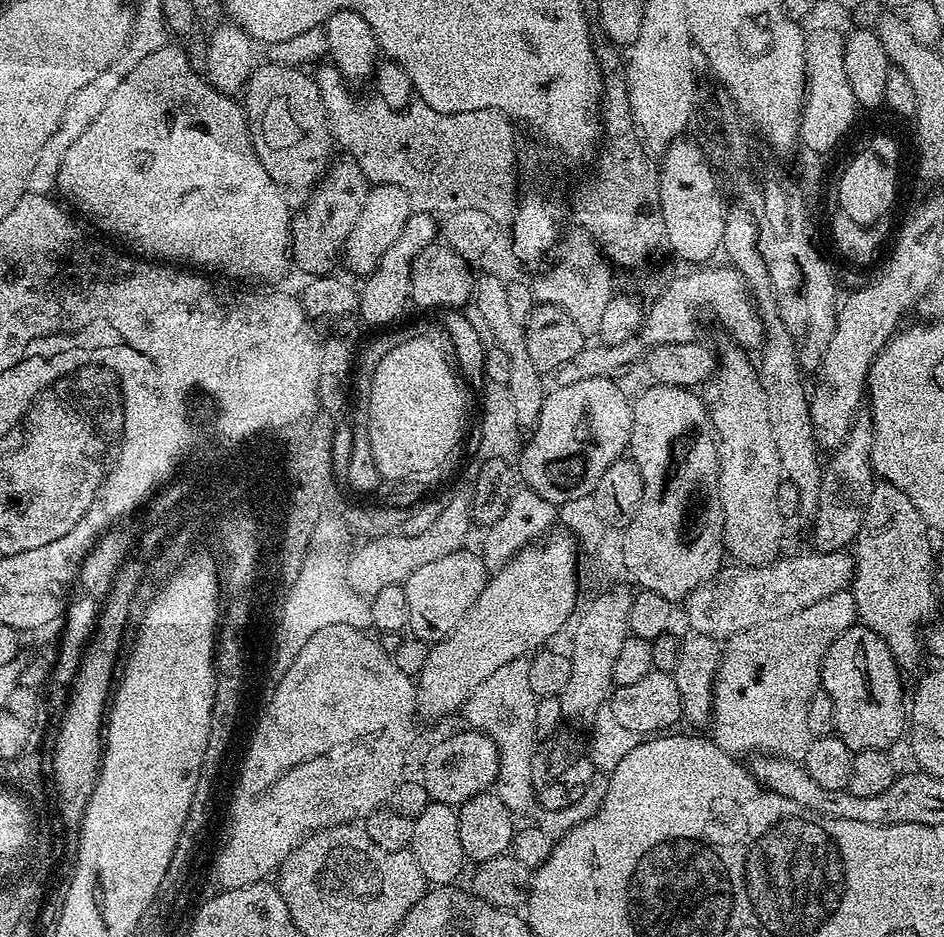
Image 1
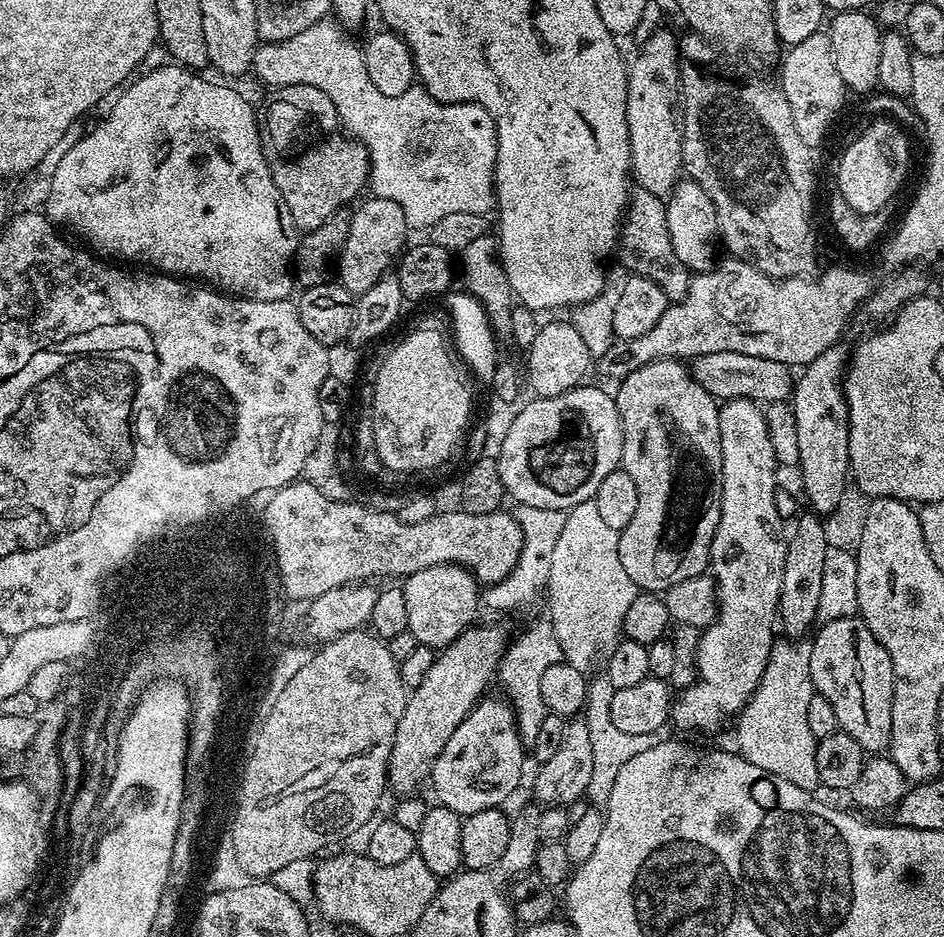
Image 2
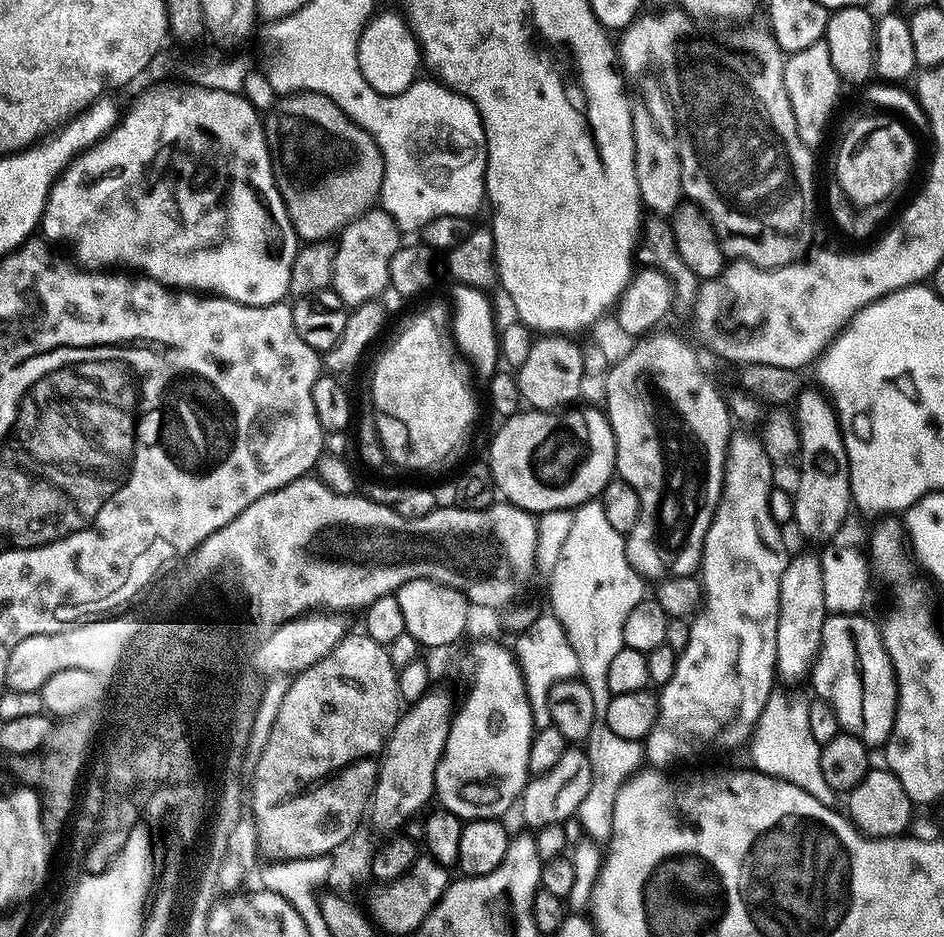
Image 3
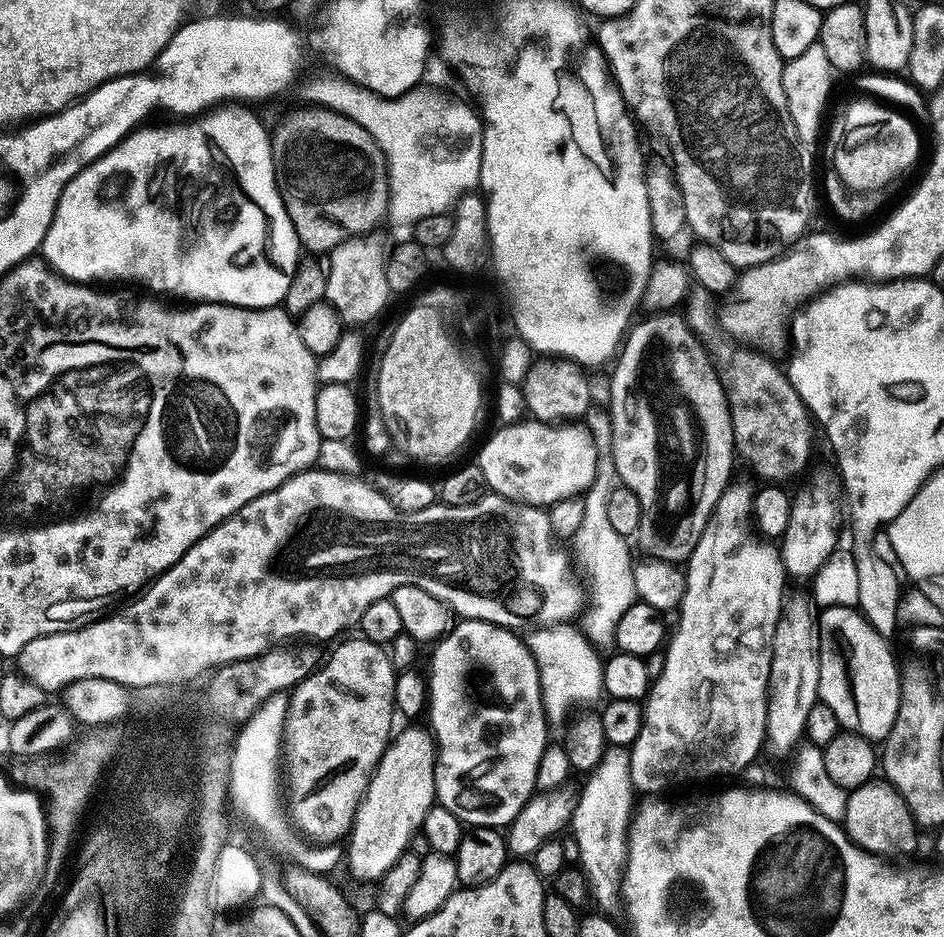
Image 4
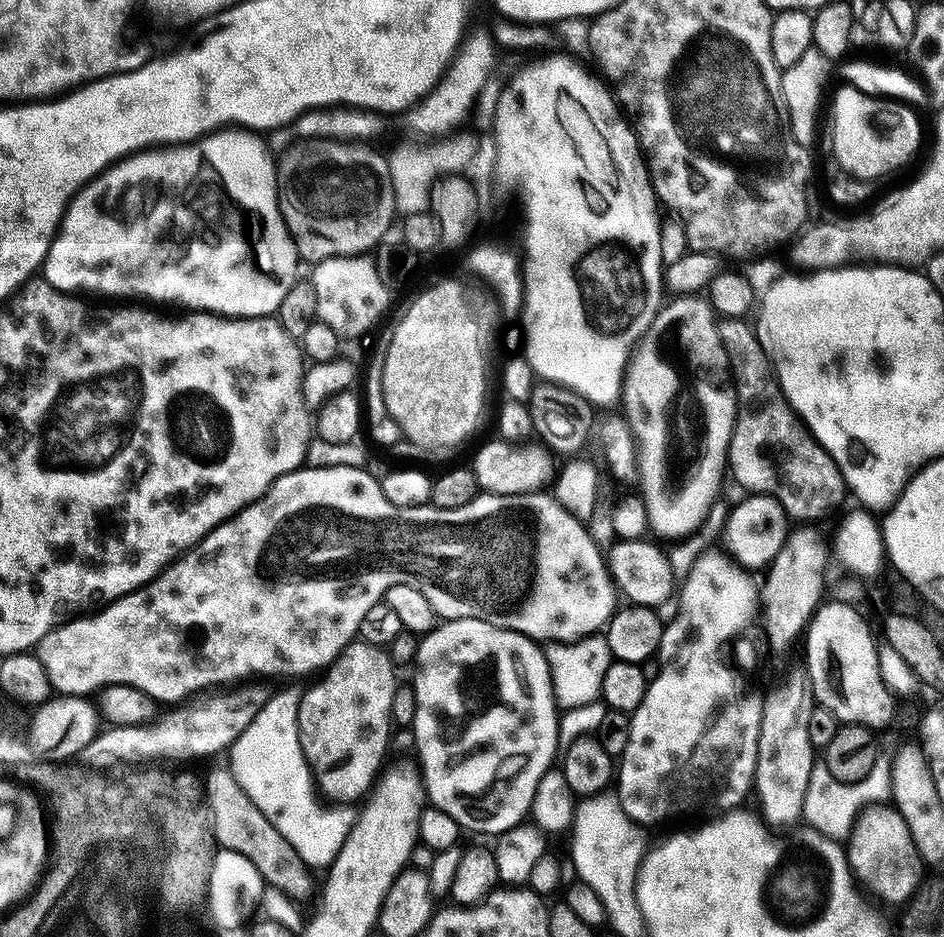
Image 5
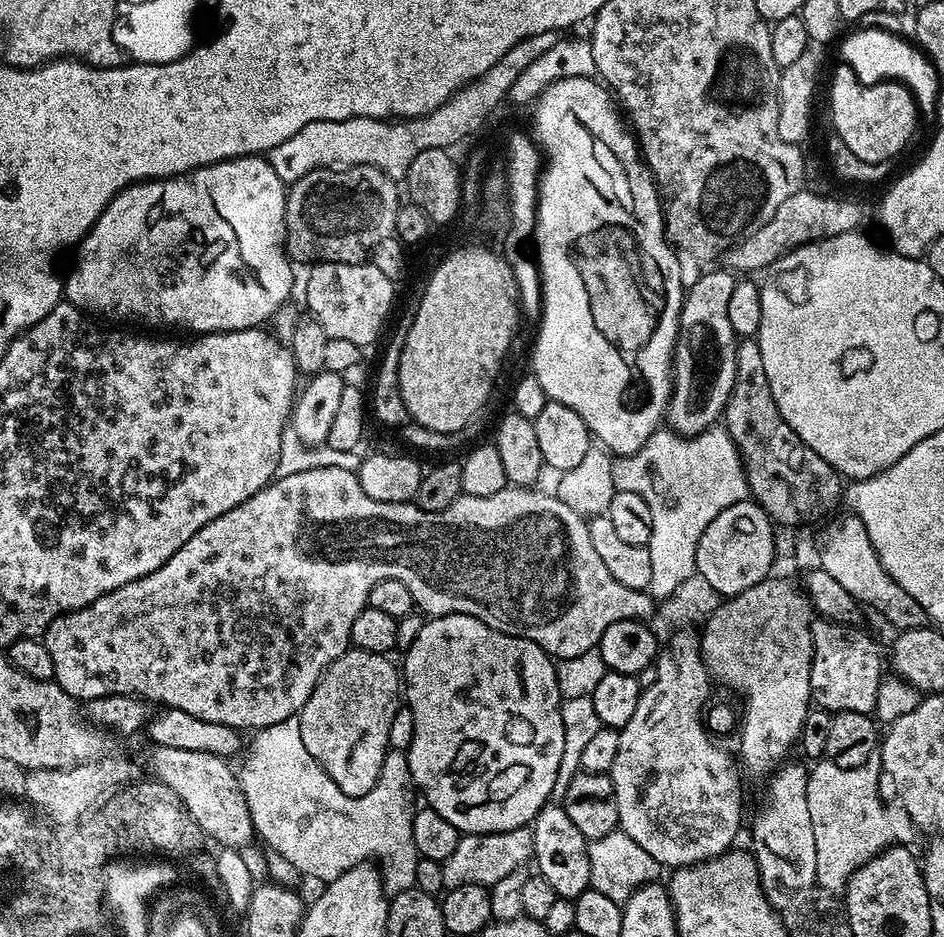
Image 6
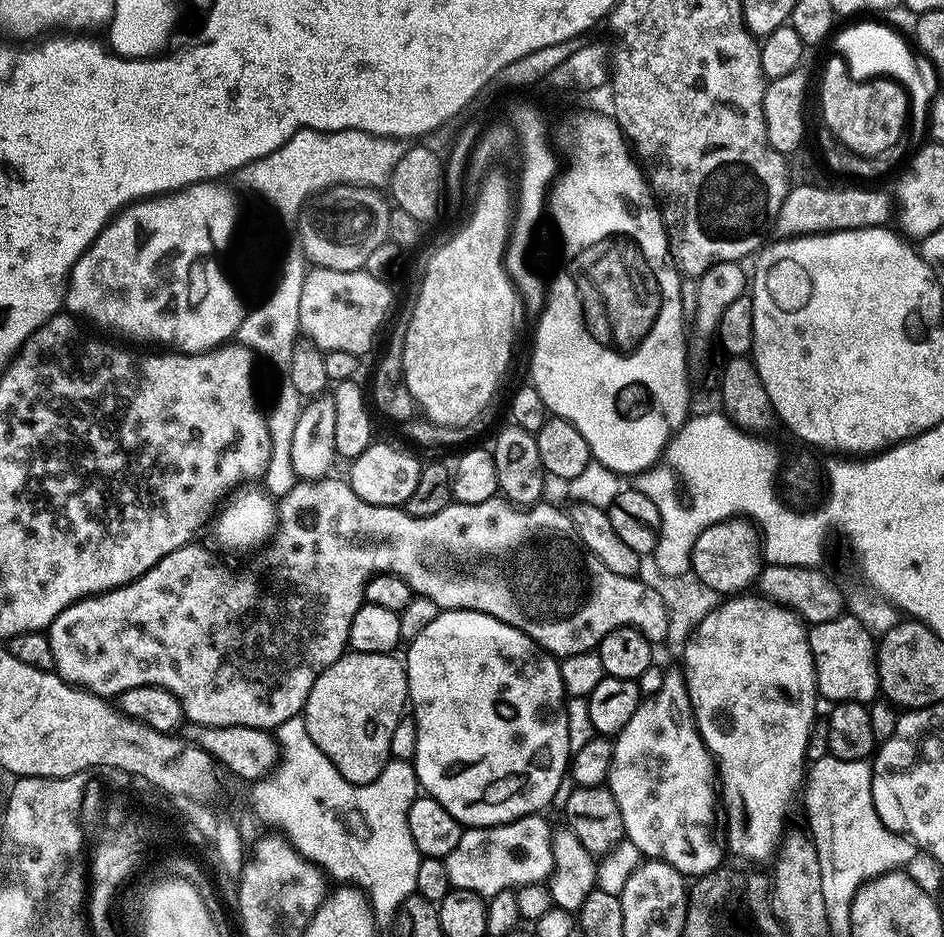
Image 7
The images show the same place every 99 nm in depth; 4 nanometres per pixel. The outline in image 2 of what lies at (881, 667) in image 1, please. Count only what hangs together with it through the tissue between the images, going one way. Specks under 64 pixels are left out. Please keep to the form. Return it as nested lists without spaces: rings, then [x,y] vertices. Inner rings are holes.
[[[843,616],[840,620],[829,620],[823,625],[824,629],[816,636],[816,641],[807,649],[810,654],[810,674],[812,675],[813,689],[822,698],[826,698],[826,702],[830,702],[830,706],[834,706],[834,714],[838,714],[838,722],[840,723],[839,731],[850,734],[850,738],[854,738],[854,742],[858,742],[858,746],[864,748],[865,753],[880,754],[885,751],[890,742],[890,726],[892,725],[892,707],[894,706],[894,674],[892,673],[892,663],[888,657],[888,651],[880,645],[878,638],[874,638],[874,634],[870,634],[870,630],[864,624],[864,621],[851,616]]]

